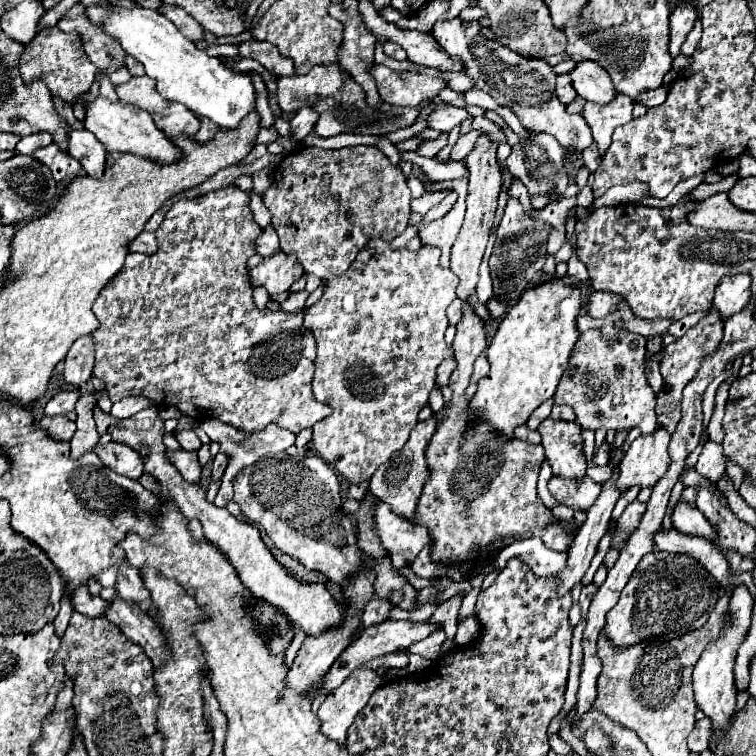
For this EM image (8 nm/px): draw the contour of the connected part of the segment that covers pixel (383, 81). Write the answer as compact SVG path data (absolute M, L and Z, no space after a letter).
M371 65L371 75L377 83L379 95L389 105L415 107L423 101L433 101L439 91L447 87L447 81L441 77L429 77L409 71L393 71L385 65Z

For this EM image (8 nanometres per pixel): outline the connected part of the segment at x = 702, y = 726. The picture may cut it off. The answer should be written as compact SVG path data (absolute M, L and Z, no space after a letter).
M705 717L705 719L697 721L695 727L693 727L693 731L689 733L689 737L687 737L689 749L697 751L697 753L705 751L707 745L709 745L709 737L711 737L711 721Z

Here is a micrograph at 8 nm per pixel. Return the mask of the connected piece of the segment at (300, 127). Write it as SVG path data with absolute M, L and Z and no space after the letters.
M309 105L307 107L301 107L299 113L295 115L295 119L291 121L293 137L301 141L315 127L315 123L317 123L317 111L315 111L315 107L313 109Z

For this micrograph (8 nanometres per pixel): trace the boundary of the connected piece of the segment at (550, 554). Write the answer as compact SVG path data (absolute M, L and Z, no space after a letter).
M535 537L517 539L511 545L507 545L494 559L495 569L503 570L513 557L521 557L531 567L531 571L539 577L555 575L557 571L565 569L565 565L567 565L567 553L553 551L553 549L545 547L545 543L541 539L535 539Z

